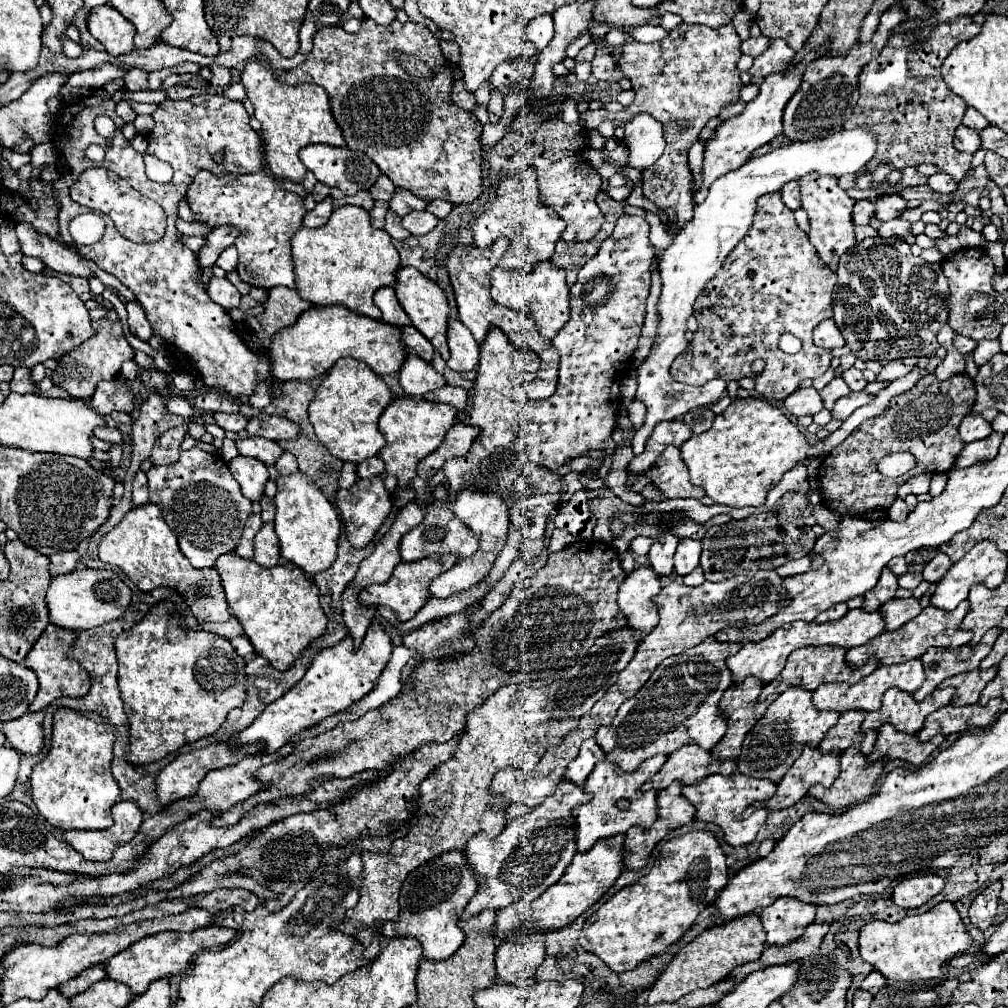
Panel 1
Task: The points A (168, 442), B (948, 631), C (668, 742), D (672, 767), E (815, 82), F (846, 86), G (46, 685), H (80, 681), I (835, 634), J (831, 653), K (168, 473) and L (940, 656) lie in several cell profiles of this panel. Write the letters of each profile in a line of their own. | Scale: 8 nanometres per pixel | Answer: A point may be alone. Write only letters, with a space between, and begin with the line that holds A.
A
B
C
D
E F
G H
I
J
K
L

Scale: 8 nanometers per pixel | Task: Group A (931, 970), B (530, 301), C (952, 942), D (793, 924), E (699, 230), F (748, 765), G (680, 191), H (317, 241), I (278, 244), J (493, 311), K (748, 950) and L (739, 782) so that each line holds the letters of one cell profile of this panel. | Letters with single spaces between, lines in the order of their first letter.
A C
B
D
E
F
G
H
I
J
K
L

